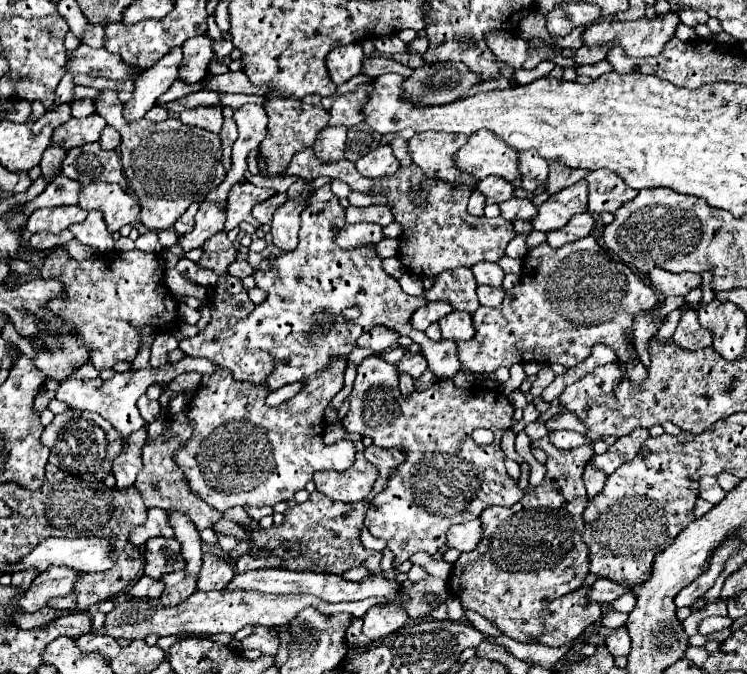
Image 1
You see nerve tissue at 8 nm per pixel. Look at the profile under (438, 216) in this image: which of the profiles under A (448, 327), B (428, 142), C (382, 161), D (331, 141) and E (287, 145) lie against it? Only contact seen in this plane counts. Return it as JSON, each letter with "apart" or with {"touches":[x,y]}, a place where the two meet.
{"A":"apart","B":{"touches":[440,179]},"C":{"touches":[371,177]},"D":{"touches":[324,162]},"E":{"touches":[293,156]}}

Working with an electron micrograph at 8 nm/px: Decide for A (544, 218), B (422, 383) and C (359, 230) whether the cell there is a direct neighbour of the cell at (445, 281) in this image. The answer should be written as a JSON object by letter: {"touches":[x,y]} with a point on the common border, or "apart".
{"A":"apart","B":"apart","C":"apart"}

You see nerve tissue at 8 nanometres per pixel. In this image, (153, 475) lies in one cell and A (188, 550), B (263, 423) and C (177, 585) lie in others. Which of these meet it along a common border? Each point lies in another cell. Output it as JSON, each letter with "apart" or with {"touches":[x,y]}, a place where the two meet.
{"A":{"touches":[185,516]},"B":{"touches":[183,471]},"C":"apart"}

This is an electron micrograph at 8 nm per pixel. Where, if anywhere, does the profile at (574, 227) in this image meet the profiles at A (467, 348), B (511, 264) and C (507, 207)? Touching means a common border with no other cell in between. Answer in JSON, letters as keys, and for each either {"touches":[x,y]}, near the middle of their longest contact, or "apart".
{"A":{"touches":[567,243]},"B":"apart","C":"apart"}

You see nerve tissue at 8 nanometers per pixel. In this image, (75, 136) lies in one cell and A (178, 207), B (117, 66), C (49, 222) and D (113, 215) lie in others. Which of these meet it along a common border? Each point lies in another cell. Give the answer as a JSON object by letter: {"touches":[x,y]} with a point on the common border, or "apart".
{"A":{"touches":[101,116]},"B":"apart","C":"apart","D":"apart"}

